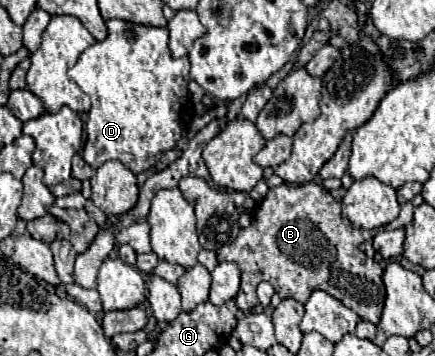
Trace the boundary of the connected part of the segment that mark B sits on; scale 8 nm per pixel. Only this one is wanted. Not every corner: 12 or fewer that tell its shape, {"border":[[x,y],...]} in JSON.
{"border":[[318,183],[268,189],[218,261],[256,307],[314,289],[378,323],[384,269]]}

